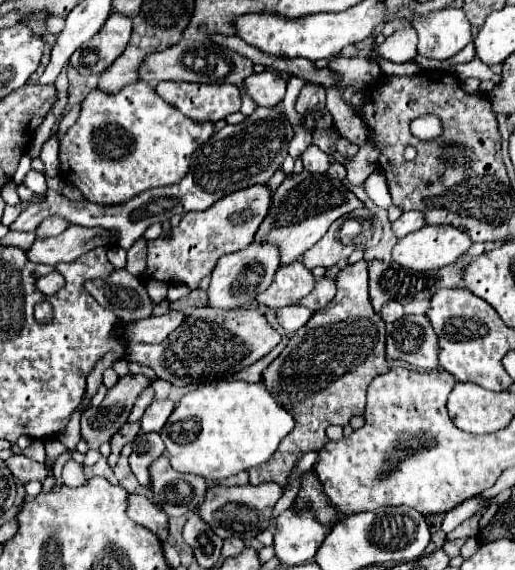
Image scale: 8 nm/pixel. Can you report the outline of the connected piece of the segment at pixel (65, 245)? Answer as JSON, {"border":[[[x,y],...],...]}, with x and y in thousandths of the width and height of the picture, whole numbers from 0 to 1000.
{"border":[[[132,395],[128,405],[120,405],[109,416],[70,416],[50,447],[58,451],[58,458],[85,465],[109,465],[120,458],[136,461],[183,433],[210,433],[210,426],[190,416],[194,405],[194,398]]]}

